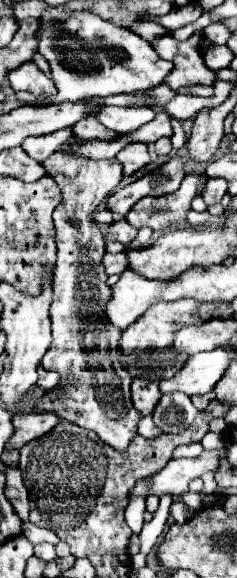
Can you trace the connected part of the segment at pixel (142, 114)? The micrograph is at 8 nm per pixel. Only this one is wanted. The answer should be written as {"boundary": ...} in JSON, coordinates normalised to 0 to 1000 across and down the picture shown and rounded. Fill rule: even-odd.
{"boundary":[[[430,185],[422,192],[397,196],[397,202],[456,223],[489,230],[540,230],[574,227],[633,206],[650,206],[650,189],[633,185]]]}

